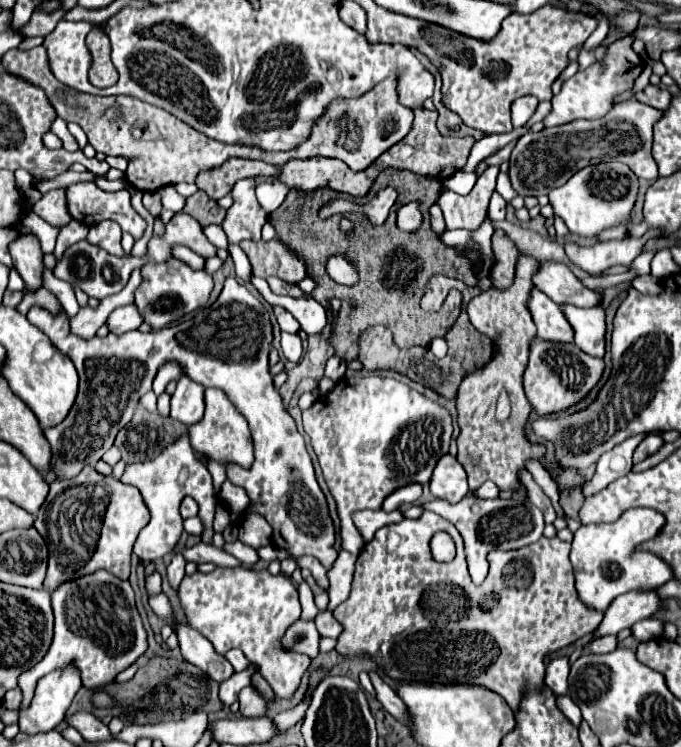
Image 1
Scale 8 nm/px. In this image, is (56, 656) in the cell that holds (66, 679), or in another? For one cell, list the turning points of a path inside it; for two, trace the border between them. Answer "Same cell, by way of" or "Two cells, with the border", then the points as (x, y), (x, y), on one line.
Two cells, with the border (20, 710), (29, 707), (37, 682), (51, 672), (60, 671), (60, 669), (73, 665), (79, 671), (82, 687)

